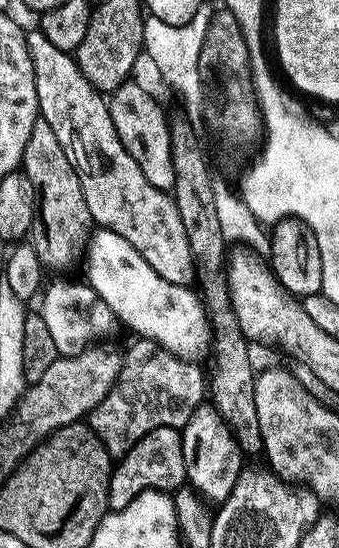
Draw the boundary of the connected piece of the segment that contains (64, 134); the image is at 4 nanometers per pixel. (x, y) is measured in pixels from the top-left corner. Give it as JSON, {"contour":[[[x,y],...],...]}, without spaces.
{"contour":[[[38,29],[29,30],[26,35],[28,52],[32,58],[38,115],[54,129],[54,137],[66,149],[76,167],[78,181],[82,181],[82,193],[86,197],[86,205],[90,205],[93,224],[97,228],[113,231],[124,237],[154,267],[154,272],[176,285],[192,287],[195,284],[198,264],[192,255],[186,228],[179,215],[178,205],[167,191],[155,187],[146,179],[146,173],[138,169],[138,161],[126,153],[118,133],[114,129],[114,121],[108,112],[105,96],[100,96],[92,86],[93,80],[86,78],[77,66],[75,58],[69,52],[50,45],[46,37]]]}

